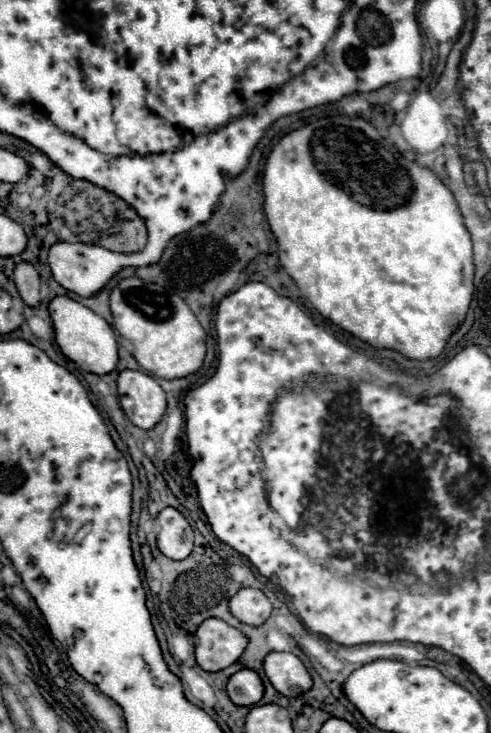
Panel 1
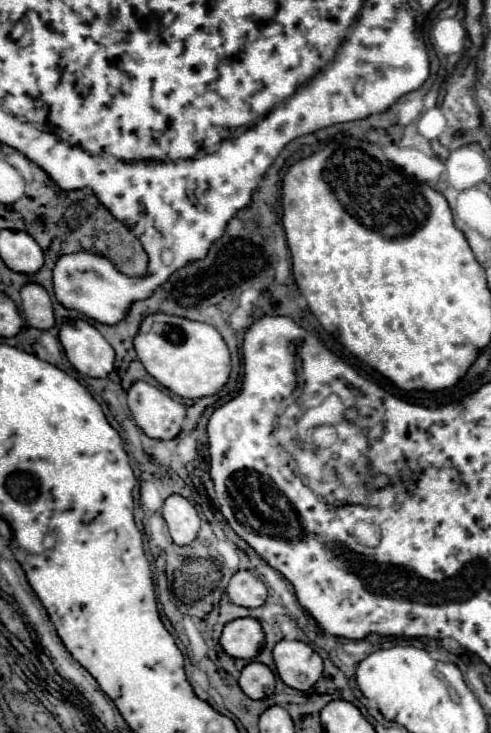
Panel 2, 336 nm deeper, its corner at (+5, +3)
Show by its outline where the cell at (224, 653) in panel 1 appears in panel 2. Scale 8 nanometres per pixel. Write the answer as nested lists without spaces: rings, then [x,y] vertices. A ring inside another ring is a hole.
[[[252,617],[230,621],[220,635],[220,647],[236,659],[252,659],[264,645],[264,631]]]

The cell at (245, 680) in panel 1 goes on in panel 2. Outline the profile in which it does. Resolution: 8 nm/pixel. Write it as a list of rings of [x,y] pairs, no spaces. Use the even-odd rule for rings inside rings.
[[[248,663],[242,669],[238,683],[250,699],[264,699],[274,693],[274,673],[264,663]]]

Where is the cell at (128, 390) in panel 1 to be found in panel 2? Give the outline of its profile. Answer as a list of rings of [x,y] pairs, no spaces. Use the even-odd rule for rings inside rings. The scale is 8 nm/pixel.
[[[136,381],[128,389],[128,409],[136,425],[152,439],[174,439],[184,423],[186,409],[158,387]]]

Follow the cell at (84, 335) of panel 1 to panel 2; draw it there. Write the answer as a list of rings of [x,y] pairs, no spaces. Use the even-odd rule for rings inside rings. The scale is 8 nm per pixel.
[[[84,319],[70,321],[60,327],[58,339],[68,361],[84,375],[106,377],[114,369],[112,345]]]

